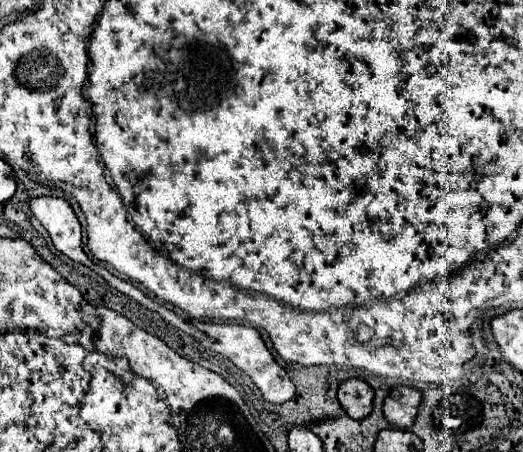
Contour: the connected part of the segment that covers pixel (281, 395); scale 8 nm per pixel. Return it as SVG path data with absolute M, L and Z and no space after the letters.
M166 309L167 312L161 312L161 317L165 322L183 330L187 336L193 336L197 340L203 342L205 348L223 354L225 358L229 358L239 370L243 370L245 374L251 376L251 380L255 382L255 386L261 390L263 398L271 404L283 404L287 400L291 400L295 396L295 386L289 380L287 372L275 362L275 358L271 356L271 352L267 350L265 342L261 340L259 332L251 326L243 326L243 324L215 324L215 322L199 322L199 320L183 320L181 316L175 312Z

